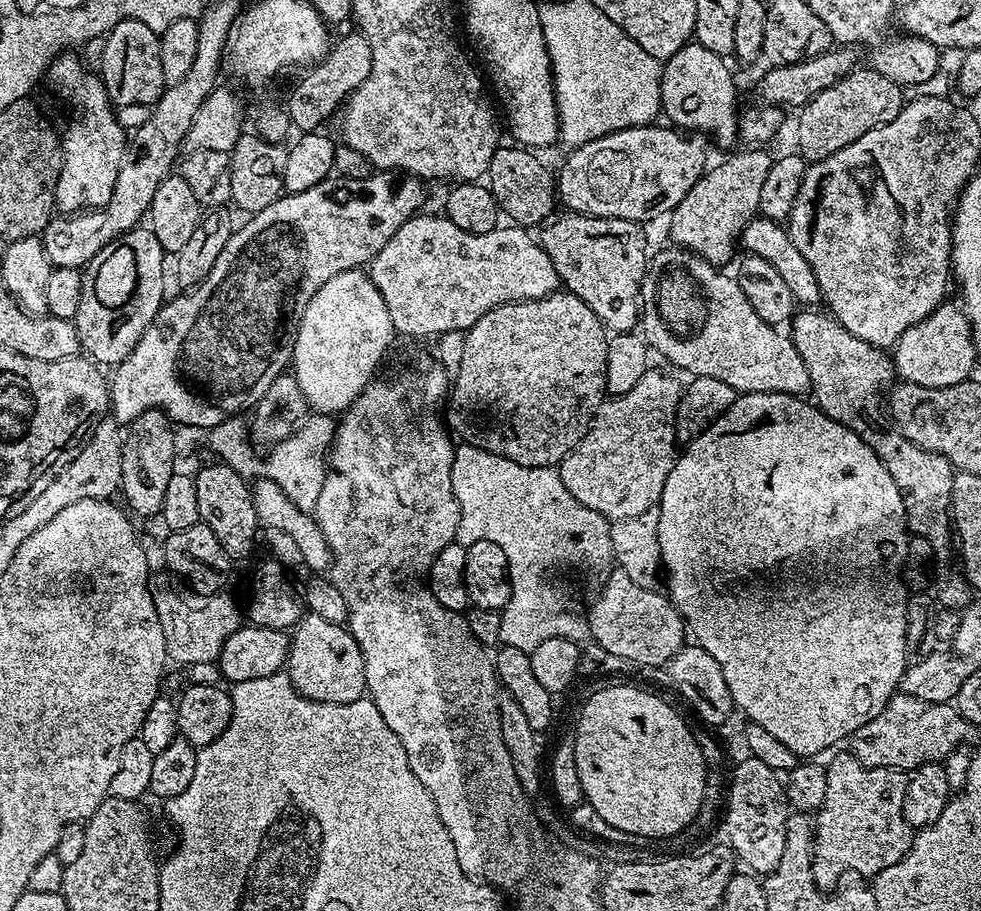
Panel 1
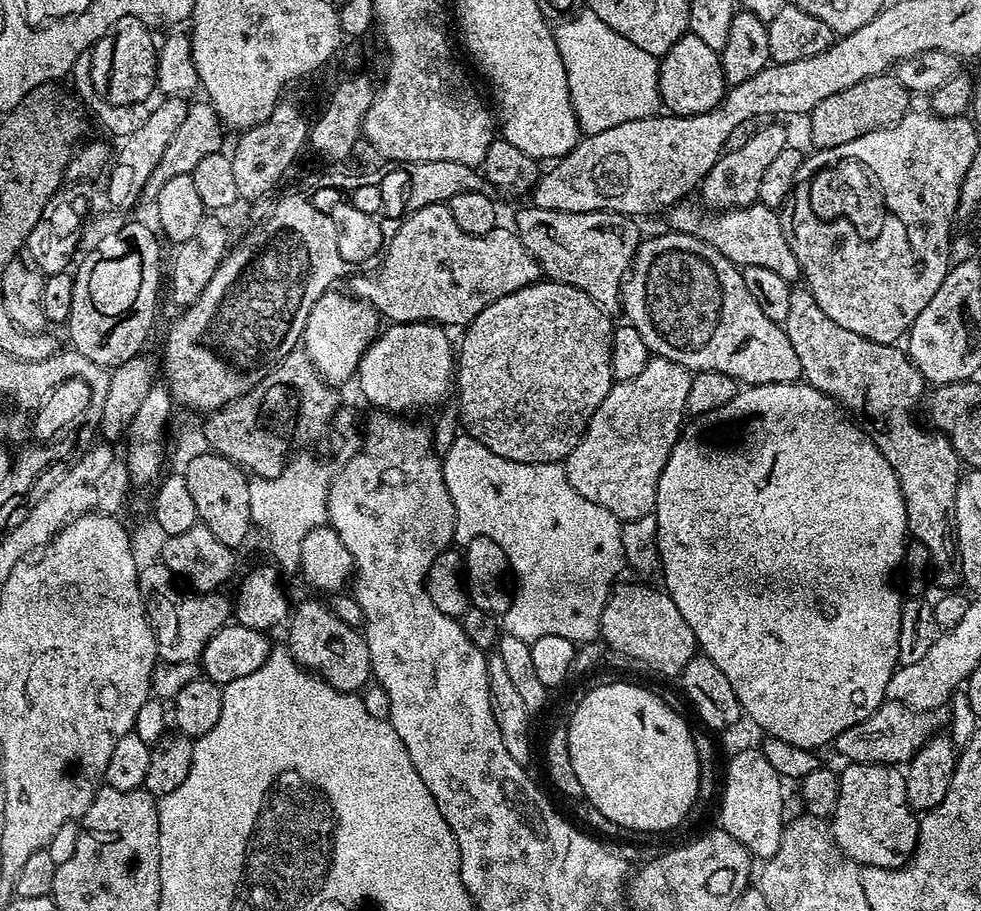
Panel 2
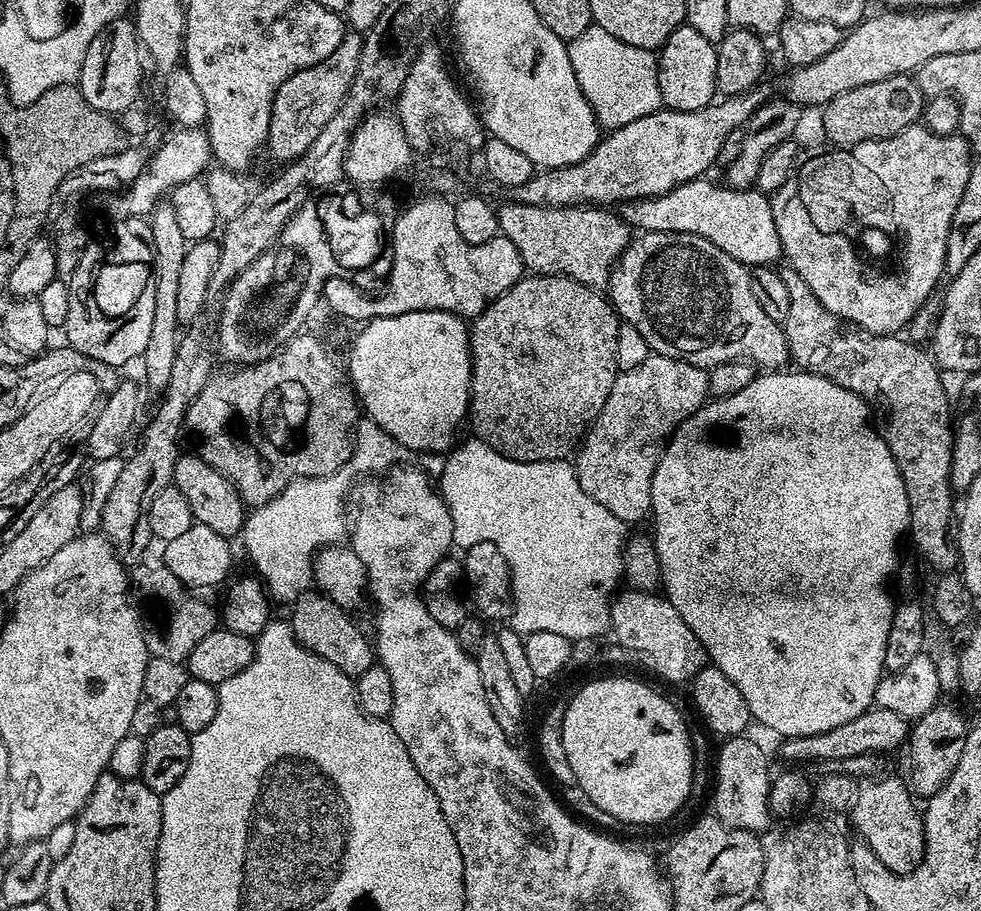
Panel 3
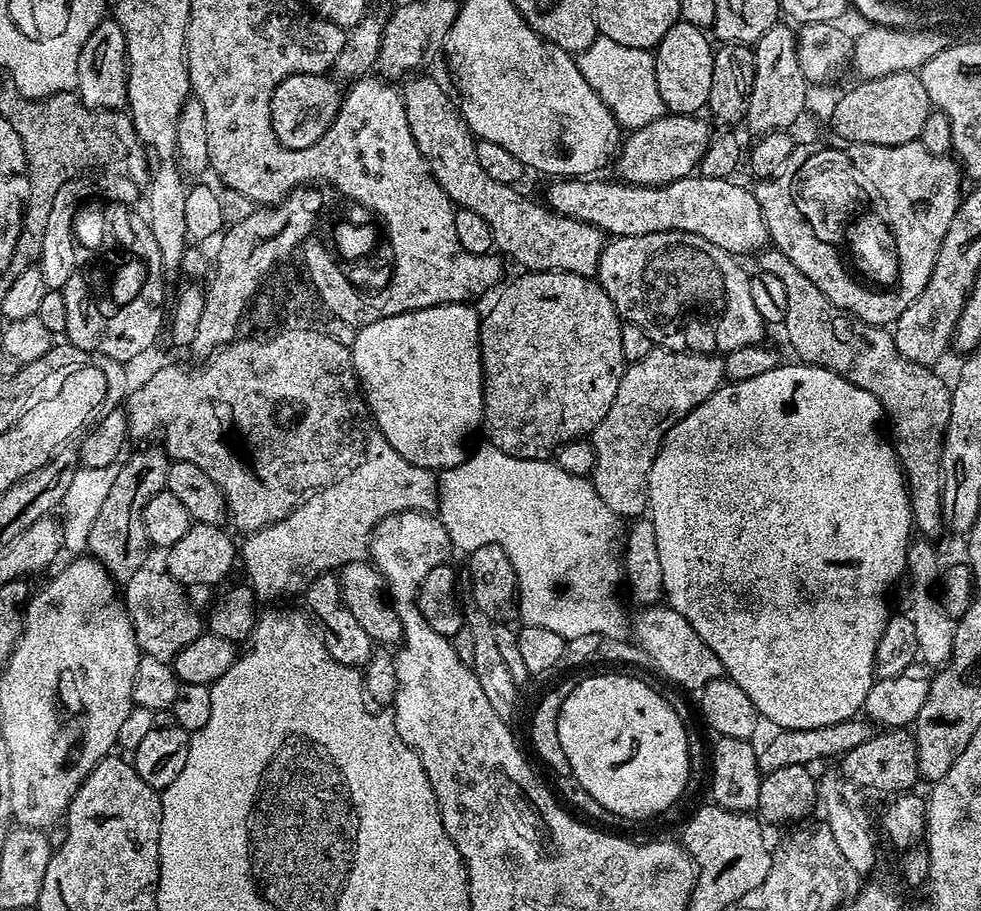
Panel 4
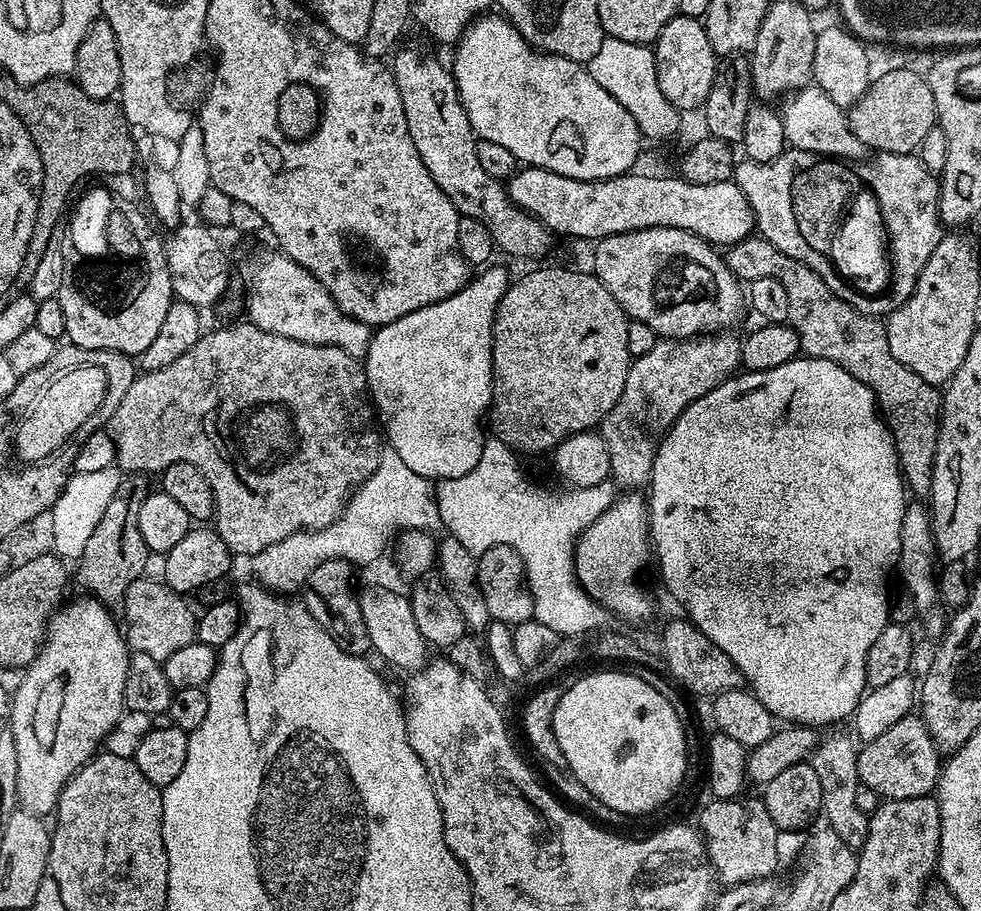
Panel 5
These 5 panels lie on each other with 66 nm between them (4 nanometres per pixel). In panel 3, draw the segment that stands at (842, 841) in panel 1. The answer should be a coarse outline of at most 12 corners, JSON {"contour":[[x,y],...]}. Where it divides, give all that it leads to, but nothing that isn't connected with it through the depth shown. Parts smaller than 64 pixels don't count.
{"contour":[[903,779],[856,784],[861,841],[905,876],[924,857],[924,821]]}

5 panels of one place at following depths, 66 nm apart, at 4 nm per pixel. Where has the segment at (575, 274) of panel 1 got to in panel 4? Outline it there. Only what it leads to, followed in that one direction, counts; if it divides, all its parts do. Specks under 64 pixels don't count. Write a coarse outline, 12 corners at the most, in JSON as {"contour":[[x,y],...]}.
{"contour":[[403,85],[410,134],[453,205],[482,214],[521,269],[595,277],[592,224],[478,166],[457,101]]}

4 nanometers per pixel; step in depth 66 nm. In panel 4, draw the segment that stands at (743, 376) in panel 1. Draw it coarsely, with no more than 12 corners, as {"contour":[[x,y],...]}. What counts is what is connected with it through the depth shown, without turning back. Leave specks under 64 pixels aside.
{"contour":[[698,234],[609,239],[596,276],[653,345],[765,339],[749,273]]}

